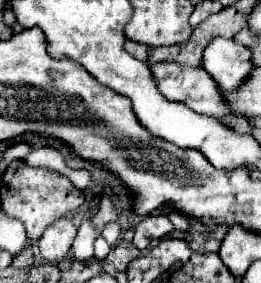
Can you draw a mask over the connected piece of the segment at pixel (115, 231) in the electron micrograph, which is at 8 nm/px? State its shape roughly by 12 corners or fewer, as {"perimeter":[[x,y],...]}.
{"perimeter":[[110,221],[102,237],[108,245],[116,245],[122,237],[122,227],[118,221]]}

